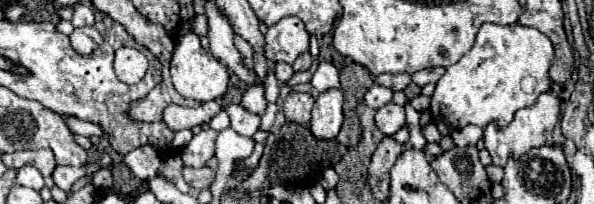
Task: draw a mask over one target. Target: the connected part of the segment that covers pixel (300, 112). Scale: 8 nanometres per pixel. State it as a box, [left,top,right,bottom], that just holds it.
[284,93,314,125]

